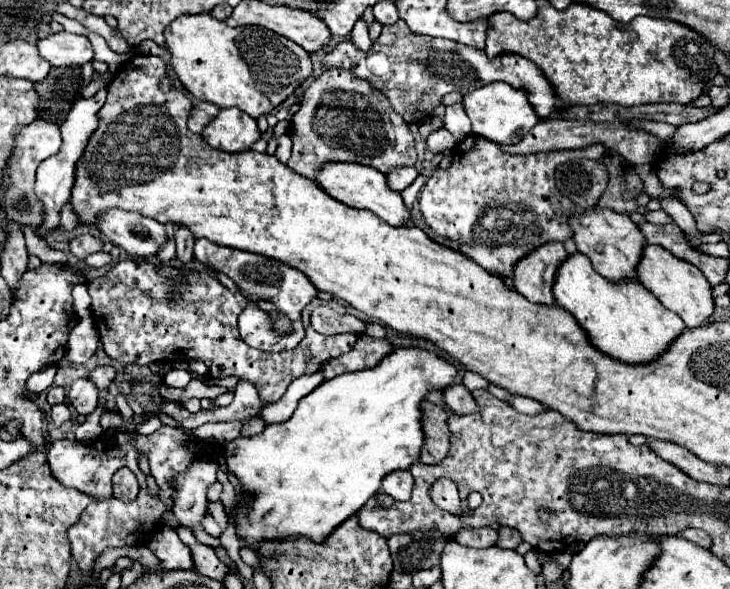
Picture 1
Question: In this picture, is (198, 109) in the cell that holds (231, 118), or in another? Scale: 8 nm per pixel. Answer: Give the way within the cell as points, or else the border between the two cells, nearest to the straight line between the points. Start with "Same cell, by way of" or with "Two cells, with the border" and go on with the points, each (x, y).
Two cells, with the border (201, 134), (203, 129), (219, 115), (221, 108)

